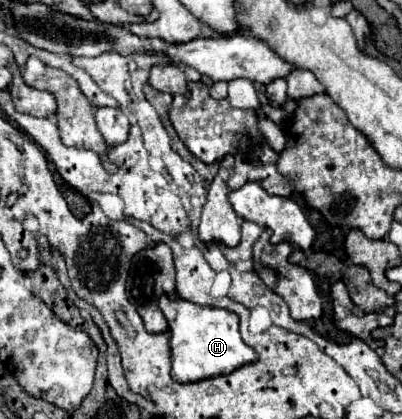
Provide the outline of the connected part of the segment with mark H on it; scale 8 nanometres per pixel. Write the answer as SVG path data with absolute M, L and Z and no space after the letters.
M159 299L159 309L163 311L169 323L171 335L171 355L173 355L173 369L171 377L179 383L199 381L205 377L231 373L245 363L257 361L257 353L249 347L239 333L239 317L227 309L217 307L203 307L185 299Z

